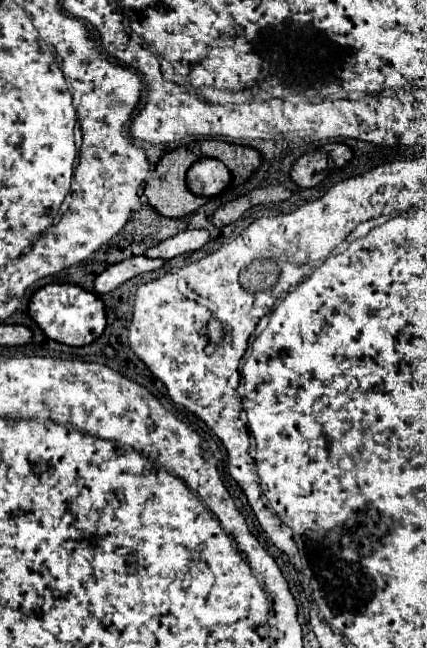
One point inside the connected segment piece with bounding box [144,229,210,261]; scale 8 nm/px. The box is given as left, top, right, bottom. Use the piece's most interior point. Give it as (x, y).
(186, 241)

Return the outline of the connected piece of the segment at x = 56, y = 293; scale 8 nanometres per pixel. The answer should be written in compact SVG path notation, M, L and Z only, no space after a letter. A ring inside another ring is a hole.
M58 283L44 285L30 297L28 315L48 339L70 345L70 347L90 345L102 335L106 327L104 303L94 293L88 293L78 285L58 285Z

